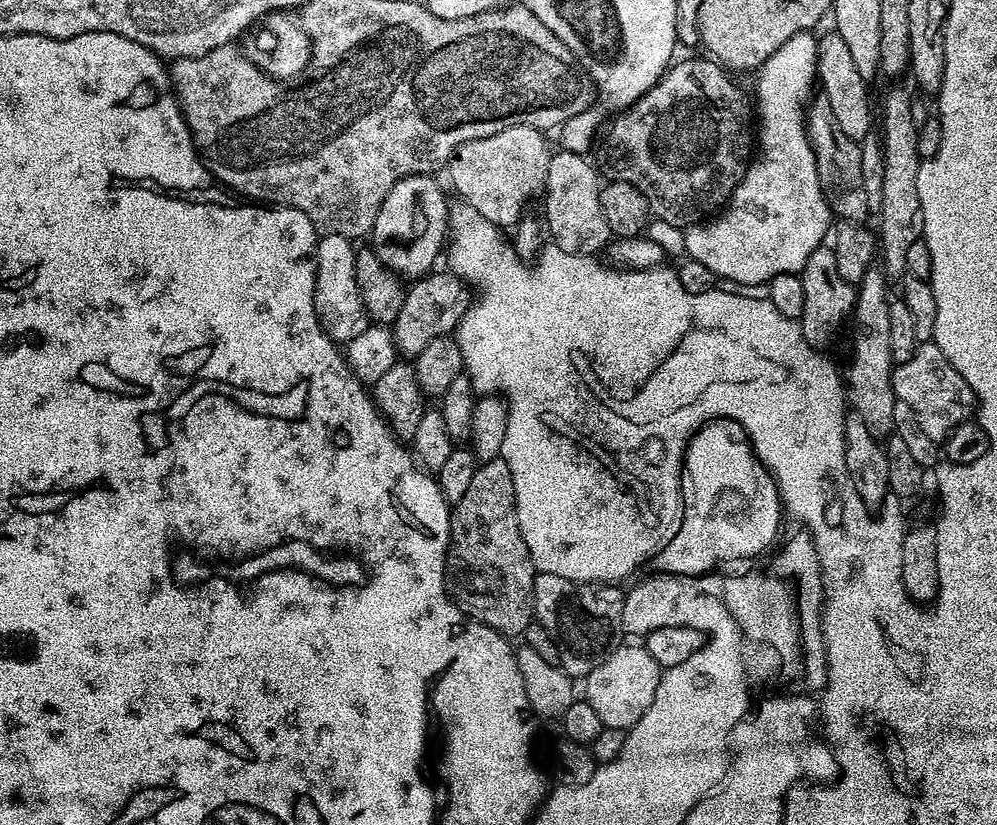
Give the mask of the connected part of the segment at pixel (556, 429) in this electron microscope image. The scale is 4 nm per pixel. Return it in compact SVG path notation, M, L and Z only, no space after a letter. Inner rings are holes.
M463 202L457 203L450 212L450 251L447 253L448 264L452 275L459 276L461 280L467 282L473 289L480 288L480 296L473 299L472 307L466 310L466 314L456 325L454 339L458 342L458 346L462 350L462 358L464 359L464 372L472 382L472 389L477 394L503 394L506 397L508 406L508 421L506 422L506 438L502 441L502 450L500 451L500 459L506 462L506 466L510 466L510 478L514 478L514 498L516 499L516 517L518 518L518 526L522 538L526 542L526 550L530 550L530 558L532 566L537 573L545 572L546 574L558 574L558 578L570 578L578 580L582 584L590 584L593 582L606 582L611 576L619 576L619 572L628 572L631 564L639 560L640 556L646 555L644 549L644 492L652 492L652 488L676 488L678 487L678 466L684 463L684 455L690 441L690 433L694 431L694 426L700 425L700 420L707 417L717 417L721 413L727 416L735 417L736 420L745 421L744 426L748 428L748 432L752 432L753 439L756 439L756 446L760 450L758 459L768 467L768 473L777 473L780 478L781 489L784 489L786 502L795 512L800 513L804 520L810 521L810 526L814 530L810 541L811 547L816 547L816 556L825 564L822 570L823 575L836 576L836 580L828 580L832 584L836 584L836 592L840 592L840 584L838 584L838 576L852 576L852 578L864 578L866 568L864 568L864 554L860 550L860 540L868 540L868 530L870 524L876 524L876 548L884 548L884 580L902 580L902 544L904 542L904 533L906 531L906 523L904 524L904 512L900 509L901 501L896 498L889 498L884 501L878 514L874 515L873 509L868 508L862 502L862 498L858 498L858 490L854 490L854 482L850 482L850 474L846 470L846 454L844 453L844 417L846 415L846 396L842 391L842 376L830 361L823 355L823 351L812 347L810 342L806 342L804 332L800 329L799 323L790 318L786 318L786 314L778 314L778 310L774 310L774 306L768 300L762 298L742 298L742 294L734 294L731 290L713 290L706 294L686 294L686 290L682 290L682 282L678 282L675 271L671 267L659 266L650 269L634 269L626 267L609 266L607 263L599 264L599 259L591 256L579 256L578 254L566 254L566 250L555 246L541 247L538 255L535 257L536 265L531 268L531 263L525 262L515 250L515 247L510 243L503 231L497 228L495 224L491 224L486 218L482 218L482 214L478 214L478 210L474 210L469 204ZM823 512L828 512L828 520L824 520Z

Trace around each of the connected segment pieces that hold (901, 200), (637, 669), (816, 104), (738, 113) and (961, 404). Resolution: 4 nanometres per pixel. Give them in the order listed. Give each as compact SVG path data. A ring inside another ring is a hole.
M900 78L888 88L884 96L884 169L880 172L880 228L878 227L878 256L889 277L905 275L908 251L912 243L921 239L922 202L918 202L918 166L922 159L918 127L910 114L914 88L907 79Z
M624 642L615 647L583 681L583 699L587 700L590 706L594 706L605 728L631 728L638 722L638 718L642 718L642 714L646 714L646 706L654 702L654 690L658 690L658 682L662 675L660 665L644 646L636 642L630 643L634 644Z
M817 95L807 105L806 127L808 141L814 150L814 162L818 166L818 182L829 208L841 221L867 221L868 192L864 189L864 156L860 153L861 145L842 134L842 129L834 118L834 110L830 110L830 102L824 95Z
M703 58L704 60L680 60L669 67L663 78L655 84L642 98L638 98L629 108L623 109L619 113L620 116L612 125L605 127L602 132L600 144L600 160L604 163L603 171L609 177L621 180L622 182L630 182L630 186L638 186L638 190L642 190L642 194L646 194L648 199L649 213L657 220L665 220L674 226L684 228L689 224L699 224L701 220L711 217L717 210L723 209L728 201L732 199L732 192L742 182L742 178L746 174L748 165L754 156L754 108L744 97L744 92L732 80L727 80L725 69L717 64L711 58Z
M931 342L917 343L912 356L893 367L892 389L897 400L906 402L906 406L914 410L914 418L918 418L918 426L922 426L923 432L937 442L947 440L949 434L959 424L965 423L971 417L968 415L974 412L974 397L970 386L962 374L950 366L942 350L938 350L938 346Z

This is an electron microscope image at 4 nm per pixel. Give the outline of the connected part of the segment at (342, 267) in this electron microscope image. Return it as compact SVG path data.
M326 234L316 242L316 281L314 282L314 310L324 327L324 333L341 346L358 338L370 326L368 312L364 309L362 294L358 290L354 262L356 248L353 241L342 234Z

